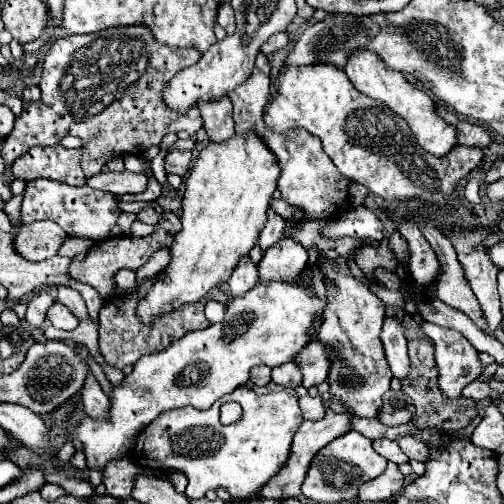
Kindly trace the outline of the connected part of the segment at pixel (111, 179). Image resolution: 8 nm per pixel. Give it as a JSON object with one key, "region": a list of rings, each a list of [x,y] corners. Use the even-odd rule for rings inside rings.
{"region":[[[100,172],[92,178],[88,178],[88,186],[112,194],[136,194],[146,190],[148,178],[144,174],[134,174],[134,172]]]}

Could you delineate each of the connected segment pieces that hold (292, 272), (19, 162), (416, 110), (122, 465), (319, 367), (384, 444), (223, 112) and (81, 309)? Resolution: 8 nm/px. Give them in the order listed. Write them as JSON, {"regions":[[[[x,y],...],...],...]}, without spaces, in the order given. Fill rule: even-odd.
{"regions":[[[[280,238],[270,250],[264,252],[262,260],[258,262],[258,272],[260,272],[260,280],[262,282],[298,282],[300,280],[300,272],[306,268],[308,264],[308,250],[304,246],[300,246],[300,242],[296,242],[294,238]]],[[[64,146],[52,148],[30,148],[24,156],[16,158],[10,166],[14,178],[20,180],[34,180],[34,178],[48,178],[56,182],[64,182],[68,186],[84,186],[86,176],[80,168],[82,148],[66,150]]],[[[354,50],[352,54],[348,54],[348,60],[346,60],[346,66],[344,66],[344,72],[346,76],[352,80],[352,84],[366,96],[374,98],[374,100],[382,100],[386,106],[390,106],[394,112],[402,114],[402,118],[410,124],[418,144],[434,154],[434,156],[446,156],[454,142],[456,142],[456,128],[450,126],[448,122],[444,122],[436,112],[434,112],[434,100],[418,90],[416,86],[412,86],[406,76],[402,72],[396,72],[396,70],[390,70],[382,58],[378,58],[376,52],[372,50]]],[[[120,458],[120,460],[108,462],[108,466],[104,468],[102,474],[104,474],[102,484],[106,486],[110,496],[130,498],[130,494],[134,490],[136,476],[140,474],[140,468],[130,458]]],[[[312,340],[302,352],[300,358],[296,358],[296,364],[300,366],[304,374],[304,388],[318,386],[328,378],[330,372],[330,346],[322,344],[320,340]]],[[[376,440],[374,442],[374,450],[384,456],[386,460],[394,462],[394,464],[404,464],[404,462],[410,462],[408,456],[402,452],[402,448],[398,446],[398,442],[392,442],[392,440]]],[[[228,96],[218,100],[204,100],[198,104],[204,128],[212,142],[222,142],[234,136],[234,122],[232,122],[232,102]]],[[[56,286],[56,300],[62,302],[64,306],[68,306],[78,318],[86,318],[88,312],[86,312],[86,304],[84,300],[80,298],[80,294],[72,288],[66,288],[66,286]]]]}

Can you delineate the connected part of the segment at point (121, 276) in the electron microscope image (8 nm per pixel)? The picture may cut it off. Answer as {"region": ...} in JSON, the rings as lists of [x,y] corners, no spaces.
{"region":[[[120,270],[114,276],[114,284],[116,284],[116,290],[120,290],[120,292],[132,292],[136,286],[136,272],[134,270]]]}

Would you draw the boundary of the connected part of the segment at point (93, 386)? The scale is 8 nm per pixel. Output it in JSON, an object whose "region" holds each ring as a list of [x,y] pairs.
{"region":[[[88,372],[86,382],[82,386],[82,406],[86,416],[94,418],[94,420],[106,420],[108,412],[110,412],[110,400],[108,396],[102,392],[100,384],[96,382],[96,378],[92,376],[92,372]]]}

